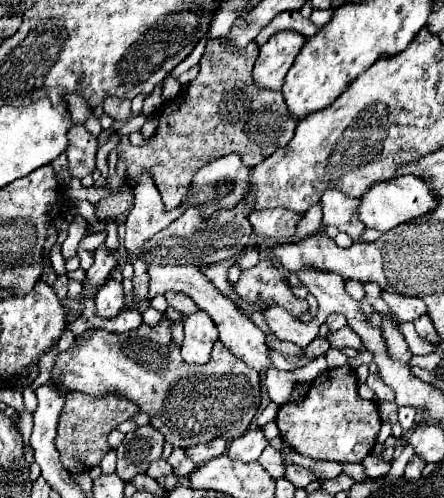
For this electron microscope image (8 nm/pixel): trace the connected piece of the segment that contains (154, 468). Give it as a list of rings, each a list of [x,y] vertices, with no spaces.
[[[158,459],[154,461],[150,467],[148,467],[148,473],[152,479],[158,479],[158,477],[166,477],[168,475],[174,474],[174,467],[169,463],[166,463],[164,459]]]

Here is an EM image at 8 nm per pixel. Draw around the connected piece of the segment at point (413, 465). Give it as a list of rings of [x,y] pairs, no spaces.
[[[414,455],[414,457],[408,461],[404,475],[406,475],[410,481],[416,481],[416,479],[420,479],[420,475],[422,475],[422,469],[424,469],[424,467],[426,467],[426,461],[424,461],[422,457]]]

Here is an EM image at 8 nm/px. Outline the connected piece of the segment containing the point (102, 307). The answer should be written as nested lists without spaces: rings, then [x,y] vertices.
[[[106,281],[102,289],[94,297],[96,303],[96,315],[102,319],[114,319],[122,307],[124,307],[124,293],[122,293],[122,283],[118,281]]]

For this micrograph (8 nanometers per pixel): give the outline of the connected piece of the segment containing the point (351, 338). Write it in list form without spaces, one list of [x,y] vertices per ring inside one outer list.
[[[348,326],[343,327],[335,332],[328,333],[328,340],[330,346],[333,348],[354,348],[357,349],[362,346],[362,341],[356,333],[354,333]]]

